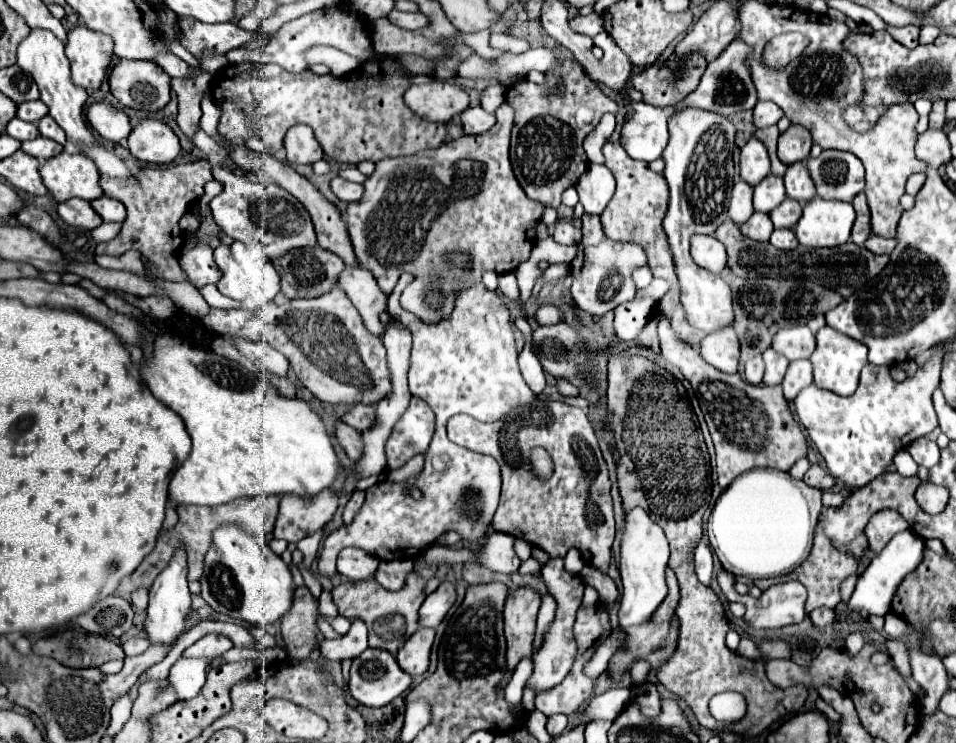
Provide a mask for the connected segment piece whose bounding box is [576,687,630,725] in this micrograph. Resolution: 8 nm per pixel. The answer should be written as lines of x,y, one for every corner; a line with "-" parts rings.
612,687
604,695
592,697
588,707
584,711
576,713
576,725
582,721
594,721
594,719
616,719
618,713
622,713
624,705
630,699
628,687

